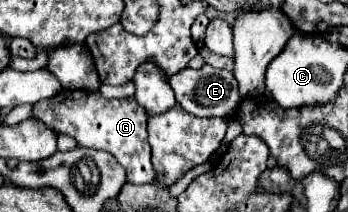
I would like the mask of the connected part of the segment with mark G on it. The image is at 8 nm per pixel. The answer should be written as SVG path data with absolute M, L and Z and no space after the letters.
M61 91L53 99L35 103L31 115L55 131L73 137L81 147L111 153L125 167L129 183L143 185L155 181L155 171L151 167L151 147L147 141L147 111L135 101L135 97L109 101L99 91Z

